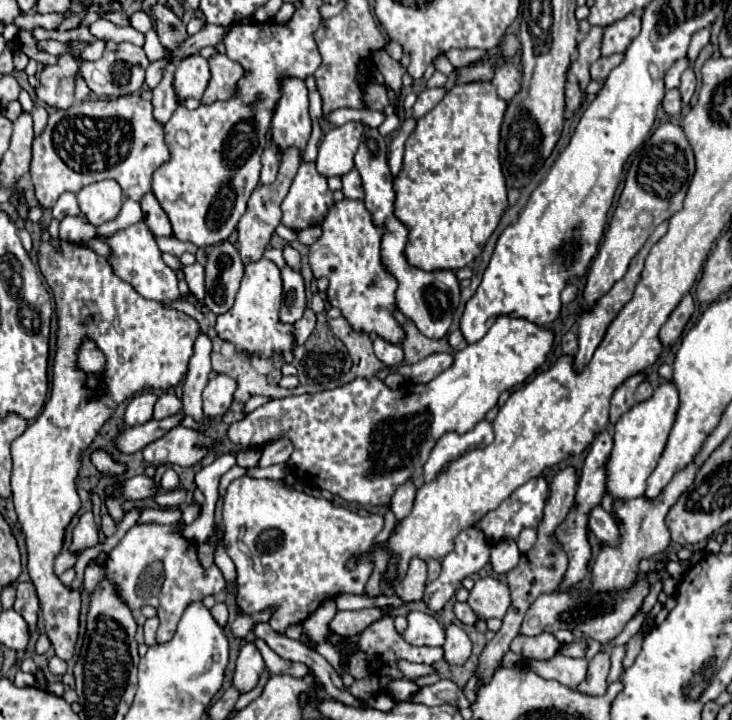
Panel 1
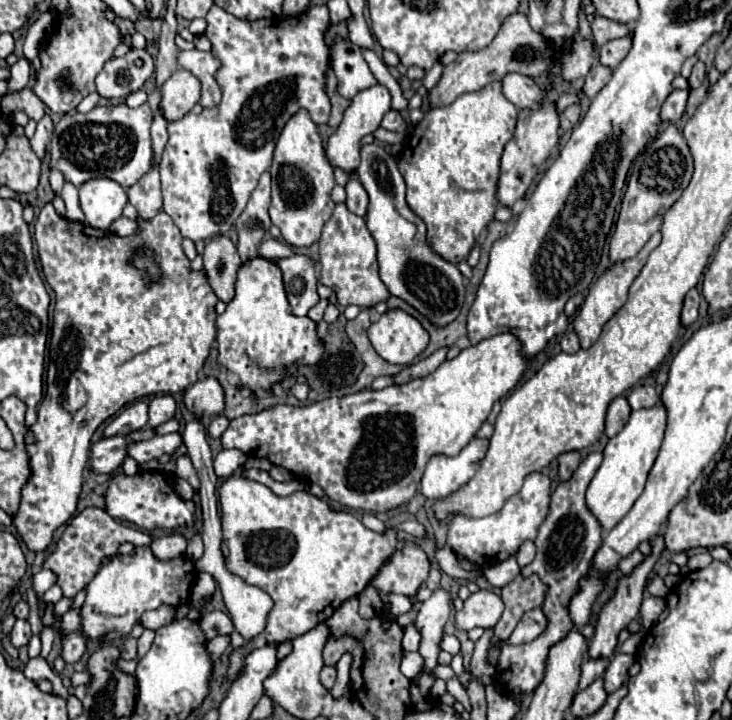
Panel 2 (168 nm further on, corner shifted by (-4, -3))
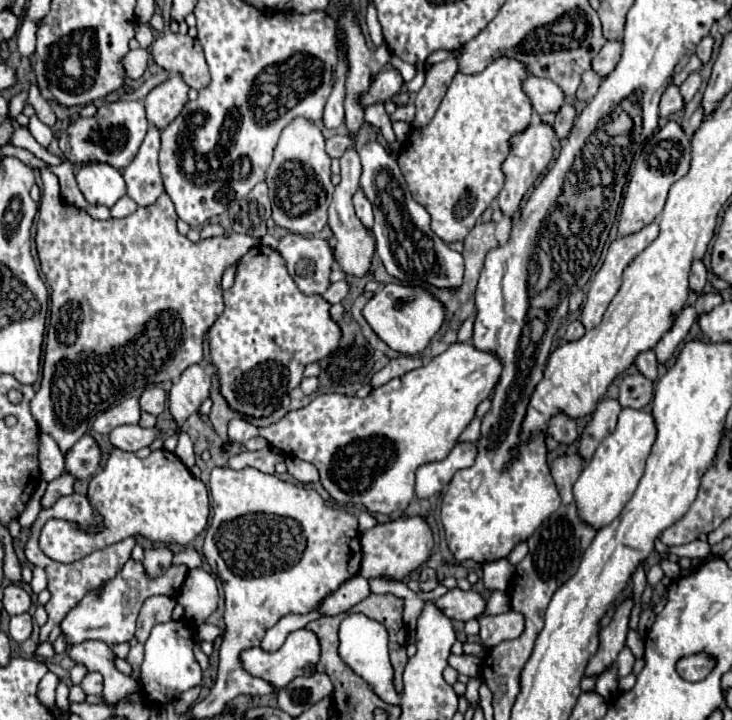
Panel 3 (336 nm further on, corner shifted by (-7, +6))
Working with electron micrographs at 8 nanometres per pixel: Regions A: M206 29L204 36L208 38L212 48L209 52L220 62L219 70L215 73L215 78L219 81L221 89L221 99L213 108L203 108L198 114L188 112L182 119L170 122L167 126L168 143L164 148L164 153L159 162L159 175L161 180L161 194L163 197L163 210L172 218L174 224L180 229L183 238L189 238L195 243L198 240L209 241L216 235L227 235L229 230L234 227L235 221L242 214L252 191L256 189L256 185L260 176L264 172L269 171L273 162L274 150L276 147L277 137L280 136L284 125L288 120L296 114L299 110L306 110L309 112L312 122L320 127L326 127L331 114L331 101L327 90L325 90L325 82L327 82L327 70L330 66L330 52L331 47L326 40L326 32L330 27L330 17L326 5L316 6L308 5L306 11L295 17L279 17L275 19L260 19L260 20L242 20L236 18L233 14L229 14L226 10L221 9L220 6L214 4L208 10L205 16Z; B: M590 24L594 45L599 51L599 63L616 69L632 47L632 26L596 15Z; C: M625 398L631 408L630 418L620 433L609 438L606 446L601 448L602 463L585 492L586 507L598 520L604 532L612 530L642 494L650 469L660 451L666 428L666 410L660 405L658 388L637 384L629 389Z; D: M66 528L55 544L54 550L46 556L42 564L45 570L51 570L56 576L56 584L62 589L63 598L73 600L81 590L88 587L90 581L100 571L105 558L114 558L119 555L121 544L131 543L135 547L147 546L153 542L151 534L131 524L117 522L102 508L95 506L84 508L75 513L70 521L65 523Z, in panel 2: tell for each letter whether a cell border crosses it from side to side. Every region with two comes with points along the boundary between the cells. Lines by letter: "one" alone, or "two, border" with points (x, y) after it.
A: one
B: two, border (630, 35), (611, 39), (598, 48)
C: two, border (659, 404), (645, 407), (631, 411)
D: one

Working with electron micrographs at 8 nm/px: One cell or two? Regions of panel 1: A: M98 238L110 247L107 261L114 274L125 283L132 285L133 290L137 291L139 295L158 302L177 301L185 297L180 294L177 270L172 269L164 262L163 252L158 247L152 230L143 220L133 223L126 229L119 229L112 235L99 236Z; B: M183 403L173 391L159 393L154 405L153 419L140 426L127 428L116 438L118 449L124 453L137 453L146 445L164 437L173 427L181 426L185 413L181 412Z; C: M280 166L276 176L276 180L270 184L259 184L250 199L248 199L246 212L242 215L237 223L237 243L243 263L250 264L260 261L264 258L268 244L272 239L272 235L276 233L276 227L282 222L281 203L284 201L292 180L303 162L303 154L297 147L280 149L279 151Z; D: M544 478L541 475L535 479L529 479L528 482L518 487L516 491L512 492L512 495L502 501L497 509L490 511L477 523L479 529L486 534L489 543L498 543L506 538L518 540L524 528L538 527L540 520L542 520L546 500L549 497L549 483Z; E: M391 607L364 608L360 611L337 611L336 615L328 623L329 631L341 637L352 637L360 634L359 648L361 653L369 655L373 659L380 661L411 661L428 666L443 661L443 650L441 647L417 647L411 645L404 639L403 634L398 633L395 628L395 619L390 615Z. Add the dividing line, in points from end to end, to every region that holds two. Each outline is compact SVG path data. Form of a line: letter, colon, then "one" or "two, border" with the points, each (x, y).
A: one
B: two, border (180, 412), (178, 411), (165, 418), (153, 418)
C: one
D: one
E: two, border (383, 609), (382, 616), (372, 622), (363, 632)

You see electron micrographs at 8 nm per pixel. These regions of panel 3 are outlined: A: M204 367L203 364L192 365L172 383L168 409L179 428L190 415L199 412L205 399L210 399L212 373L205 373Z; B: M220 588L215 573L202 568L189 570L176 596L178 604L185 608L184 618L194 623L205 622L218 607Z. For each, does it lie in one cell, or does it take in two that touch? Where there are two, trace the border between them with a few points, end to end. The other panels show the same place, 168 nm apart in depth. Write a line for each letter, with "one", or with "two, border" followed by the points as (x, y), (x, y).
A: one
B: one

